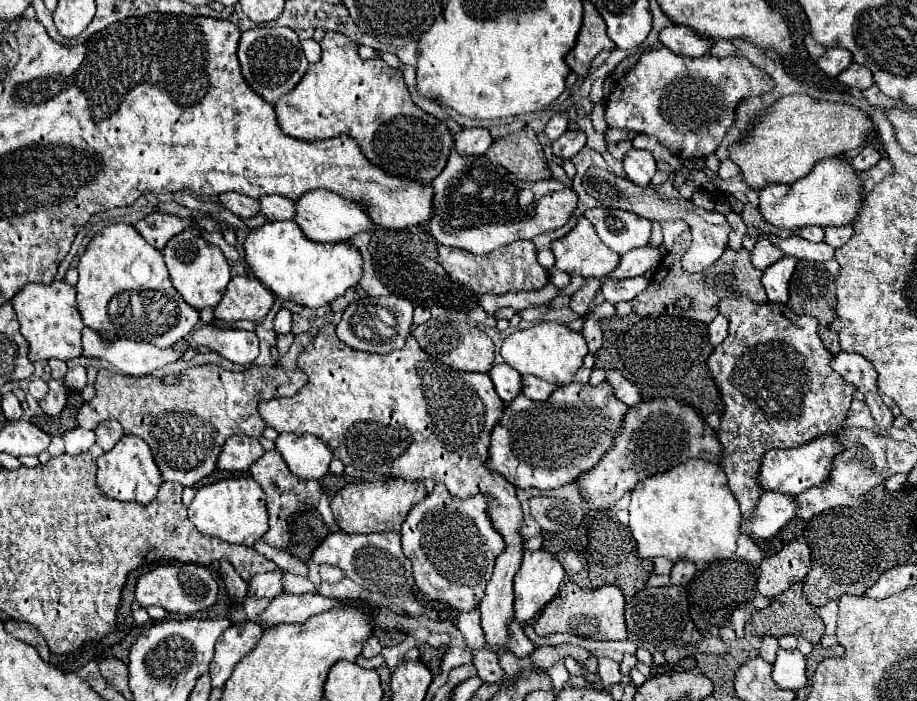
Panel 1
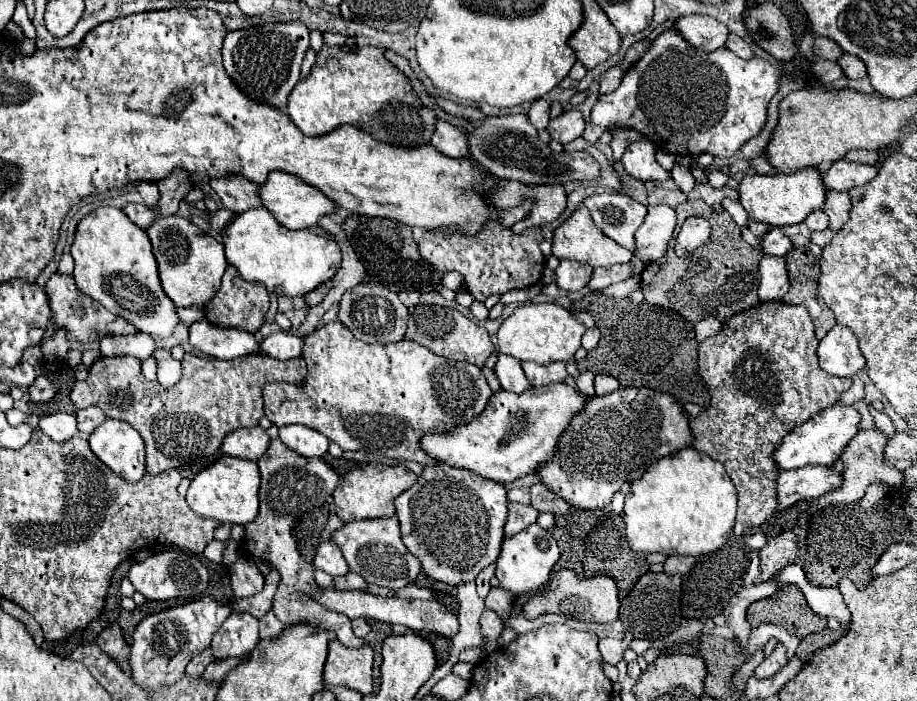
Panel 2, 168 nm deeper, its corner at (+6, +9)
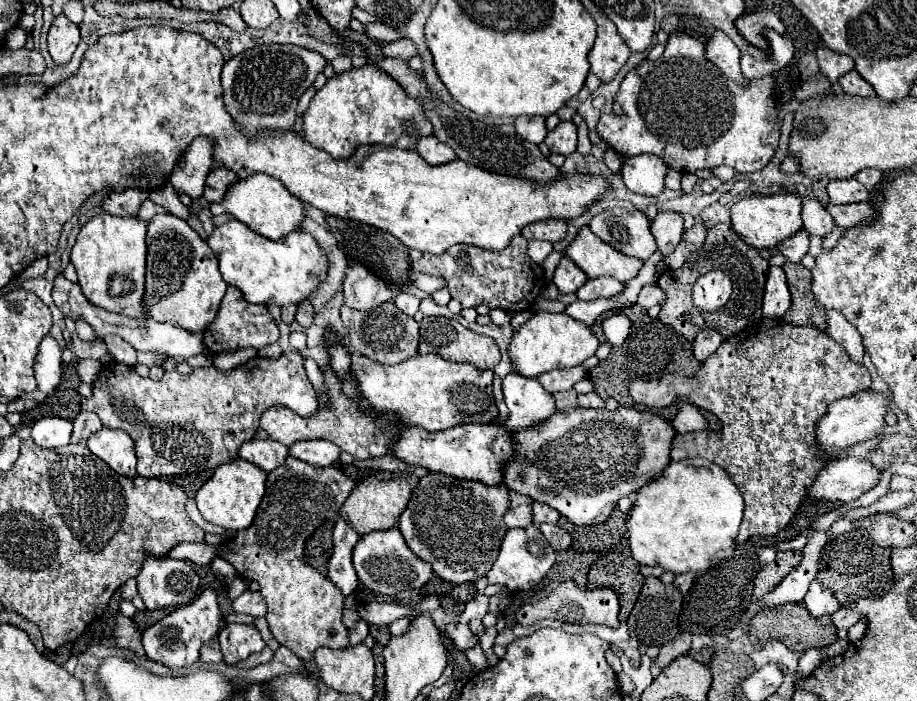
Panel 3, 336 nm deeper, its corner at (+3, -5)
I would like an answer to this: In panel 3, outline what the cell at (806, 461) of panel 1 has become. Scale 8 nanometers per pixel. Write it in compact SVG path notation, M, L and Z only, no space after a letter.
M870 390L856 392L850 398L842 398L830 404L828 412L818 420L816 426L816 444L828 454L828 458L838 458L842 450L848 450L854 444L876 438L884 428L884 416L888 412L888 398Z

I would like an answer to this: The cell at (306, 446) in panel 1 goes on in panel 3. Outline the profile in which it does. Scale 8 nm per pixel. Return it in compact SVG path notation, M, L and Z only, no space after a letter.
M328 440L296 442L288 450L290 450L290 456L302 462L308 462L312 466L332 466L340 456L340 448Z

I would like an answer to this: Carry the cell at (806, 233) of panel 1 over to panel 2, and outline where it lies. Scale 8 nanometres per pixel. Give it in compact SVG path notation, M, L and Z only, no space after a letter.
M815 210L813 214L809 214L805 218L805 224L811 228L811 230L825 230L829 226L829 220L825 218L825 212L823 210Z

